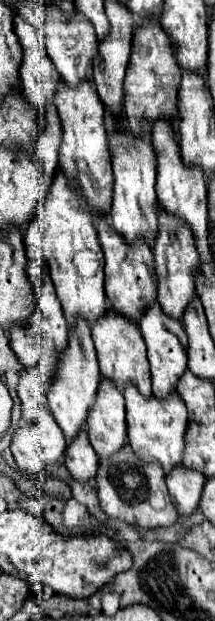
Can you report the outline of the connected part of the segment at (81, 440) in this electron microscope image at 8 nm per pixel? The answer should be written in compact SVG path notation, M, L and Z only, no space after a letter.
M80 430L78 436L68 442L64 452L64 464L70 474L80 482L90 482L96 476L98 456L86 438L86 430Z

